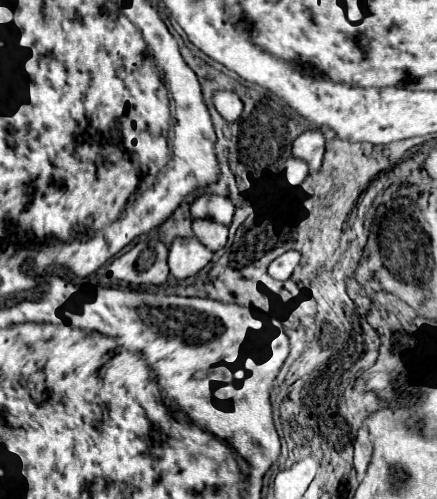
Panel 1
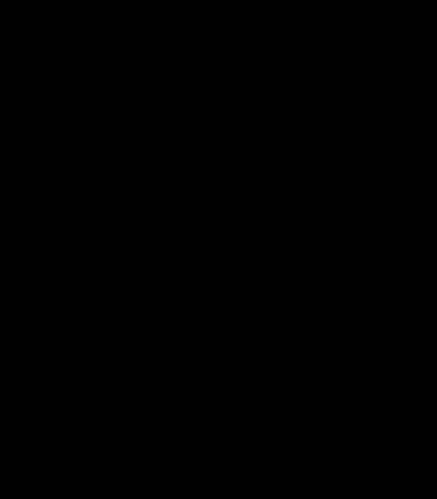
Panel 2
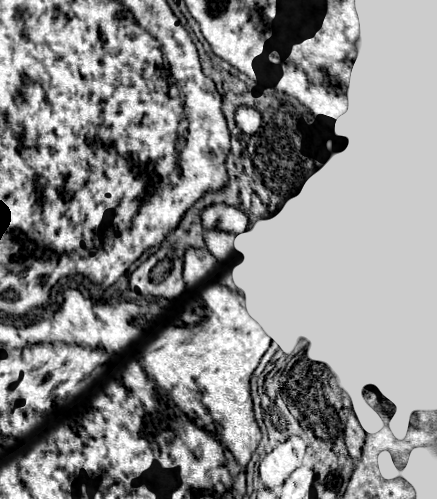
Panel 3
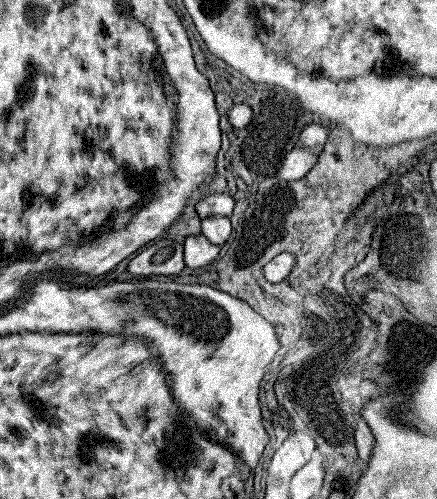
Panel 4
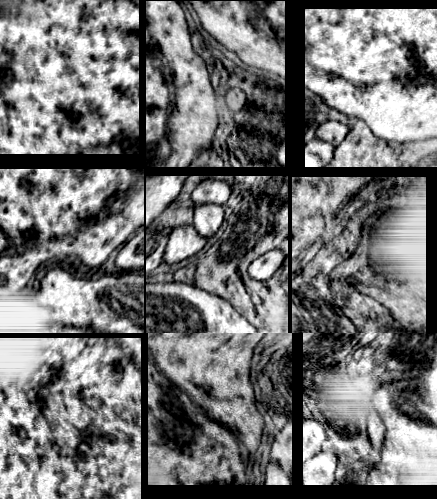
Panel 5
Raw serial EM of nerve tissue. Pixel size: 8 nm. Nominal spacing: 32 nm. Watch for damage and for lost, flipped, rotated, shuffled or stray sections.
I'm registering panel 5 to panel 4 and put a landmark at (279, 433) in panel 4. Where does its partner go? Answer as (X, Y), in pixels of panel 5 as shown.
(277, 420)

